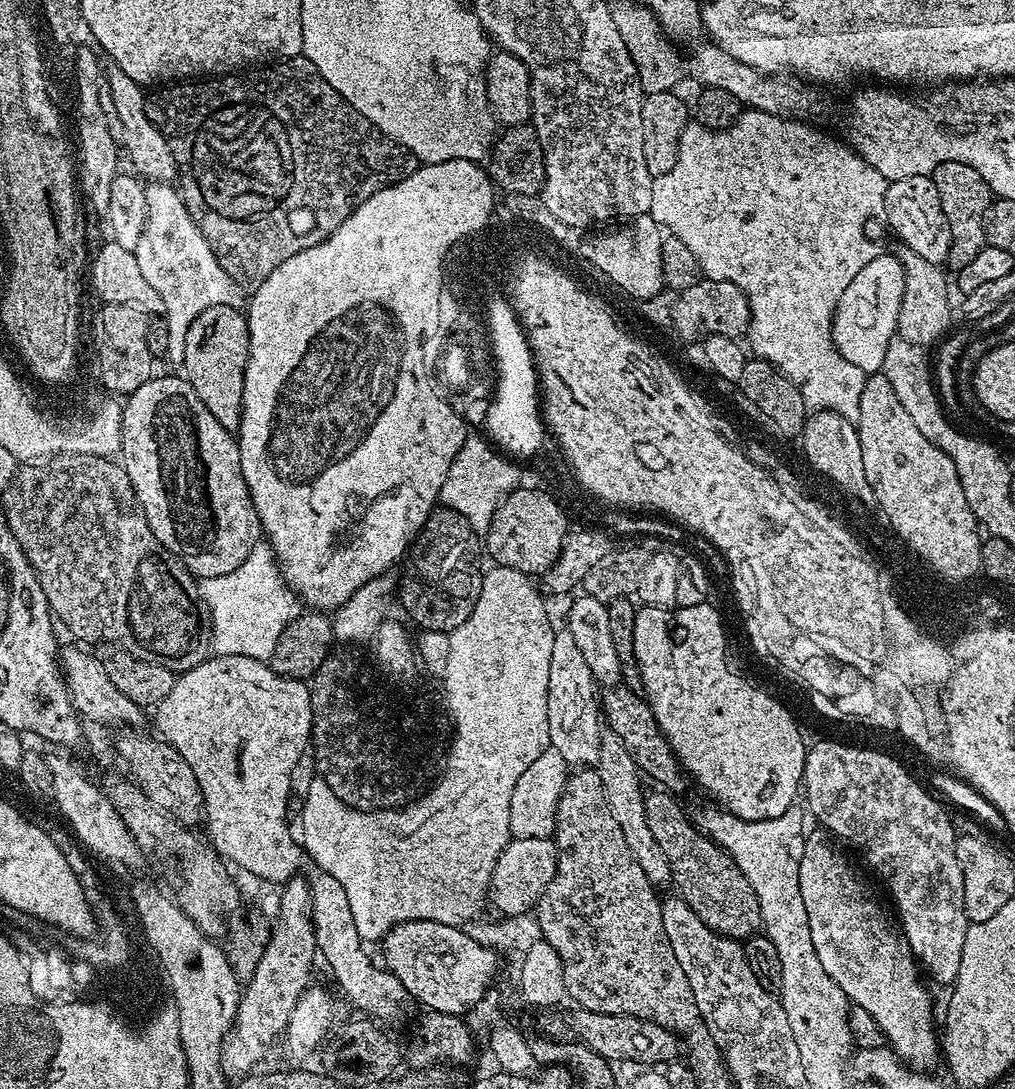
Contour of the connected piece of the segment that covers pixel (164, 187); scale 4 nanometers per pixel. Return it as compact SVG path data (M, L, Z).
M152 182L145 187L146 226L140 235L135 254L146 282L158 290L164 303L162 319L168 323L168 360L183 365L186 350L186 330L190 322L210 306L230 306L243 309L246 292L222 270L214 250L202 238L202 230L186 210L184 197L175 187L164 182Z

